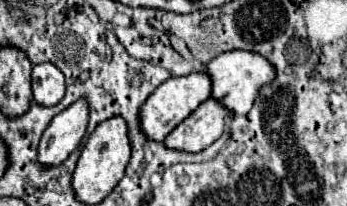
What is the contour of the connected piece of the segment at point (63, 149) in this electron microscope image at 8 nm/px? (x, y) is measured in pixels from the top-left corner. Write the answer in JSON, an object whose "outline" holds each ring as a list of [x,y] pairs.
{"outline":[[[85,97],[77,99],[69,109],[53,117],[39,143],[39,161],[43,165],[63,163],[71,151],[77,149],[89,123],[89,103]]]}

